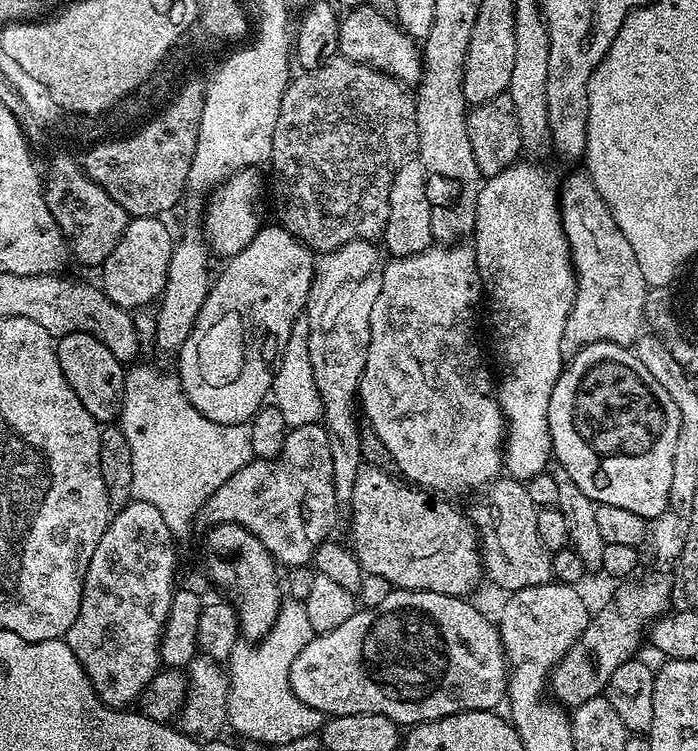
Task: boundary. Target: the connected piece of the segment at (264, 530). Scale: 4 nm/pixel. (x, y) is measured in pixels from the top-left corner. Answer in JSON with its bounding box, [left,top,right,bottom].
[202,423,338,570]

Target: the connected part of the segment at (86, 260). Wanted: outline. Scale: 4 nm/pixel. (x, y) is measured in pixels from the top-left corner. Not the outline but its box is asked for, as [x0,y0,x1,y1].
[44,156,130,265]

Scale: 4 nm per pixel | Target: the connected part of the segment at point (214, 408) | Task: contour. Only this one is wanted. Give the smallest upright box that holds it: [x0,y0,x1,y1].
[178,226,316,424]

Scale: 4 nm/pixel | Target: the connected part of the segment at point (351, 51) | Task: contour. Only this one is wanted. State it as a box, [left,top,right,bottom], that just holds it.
[338,2,422,86]

